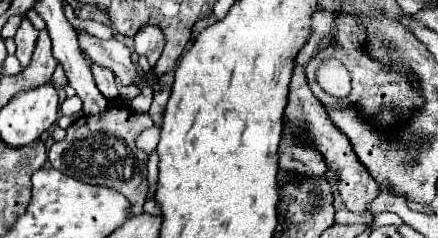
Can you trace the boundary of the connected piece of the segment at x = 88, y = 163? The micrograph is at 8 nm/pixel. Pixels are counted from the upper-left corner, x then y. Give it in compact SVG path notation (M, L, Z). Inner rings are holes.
M113 104L103 118L83 116L67 128L67 136L49 150L49 162L55 170L73 176L85 184L101 184L121 192L131 202L131 216L143 212L147 192L147 154L135 146L137 136L151 128L149 114L135 116L129 108Z

